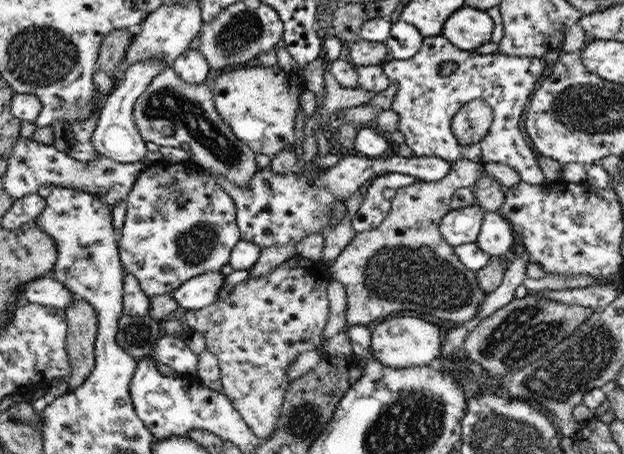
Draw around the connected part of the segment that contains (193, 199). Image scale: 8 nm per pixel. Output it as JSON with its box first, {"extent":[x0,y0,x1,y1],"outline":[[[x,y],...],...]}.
{"extent":[120,160,242,296],"outline":[[[192,160],[185,163],[158,162],[145,167],[126,196],[126,217],[121,227],[120,256],[125,272],[133,274],[141,290],[148,296],[171,293],[193,277],[219,272],[229,264],[231,251],[242,239],[236,223],[233,199],[213,176],[197,167]]]}

